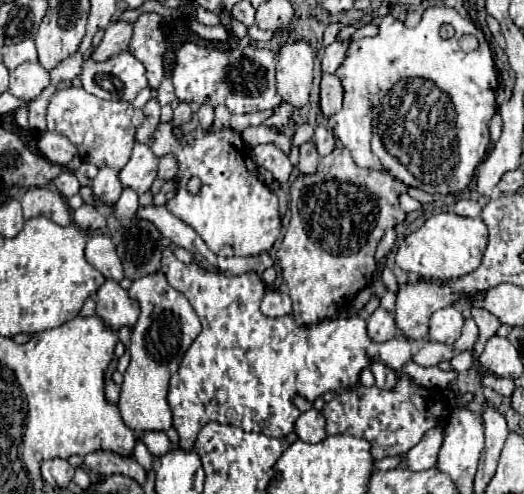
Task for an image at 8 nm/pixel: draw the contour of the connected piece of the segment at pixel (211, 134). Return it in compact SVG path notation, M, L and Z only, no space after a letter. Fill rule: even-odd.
M166 121L158 125L150 149L158 159L174 153L178 161L178 181L176 195L166 201L166 209L180 221L192 225L196 233L204 237L204 243L214 255L248 257L260 255L274 245L282 229L278 195L258 179L252 149L244 145L238 131L218 129L214 125L210 129L196 127L190 133L182 133L180 139L174 135L174 121ZM190 177L198 177L202 181L198 195L190 195L186 191Z

